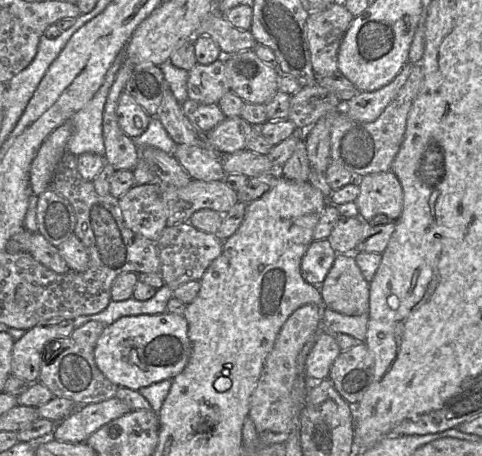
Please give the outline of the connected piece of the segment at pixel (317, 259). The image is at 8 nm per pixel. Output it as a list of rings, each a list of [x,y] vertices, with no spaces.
[[[327,239],[313,241],[301,260],[303,279],[320,287],[338,254]]]

